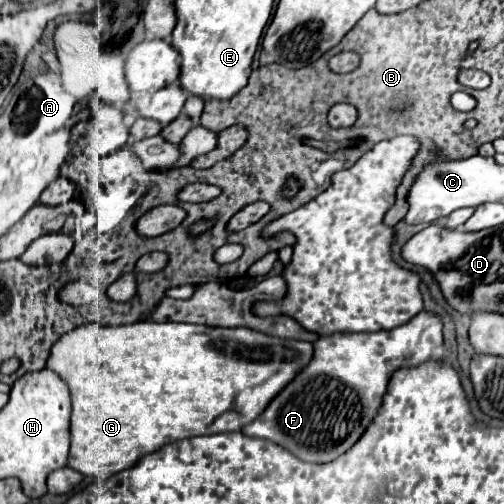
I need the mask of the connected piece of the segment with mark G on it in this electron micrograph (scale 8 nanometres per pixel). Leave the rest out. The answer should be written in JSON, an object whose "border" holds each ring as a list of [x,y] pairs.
{"border":[[[138,321],[132,325],[98,325],[98,323],[86,323],[84,327],[76,327],[76,331],[68,331],[68,335],[60,337],[60,343],[52,347],[52,355],[48,357],[46,369],[54,371],[56,375],[64,377],[64,383],[68,383],[70,395],[72,395],[72,441],[68,451],[68,467],[80,471],[82,475],[94,477],[98,481],[108,479],[110,475],[124,471],[132,467],[142,455],[148,455],[152,451],[158,451],[160,447],[184,439],[184,437],[196,437],[196,435],[214,435],[214,433],[228,433],[228,431],[240,431],[246,423],[254,421],[268,403],[306,367],[312,359],[312,343],[306,341],[294,341],[294,339],[278,339],[270,337],[246,327],[238,329],[224,329],[224,327],[204,327],[204,325],[190,325],[190,323],[154,323],[154,321]]]}

